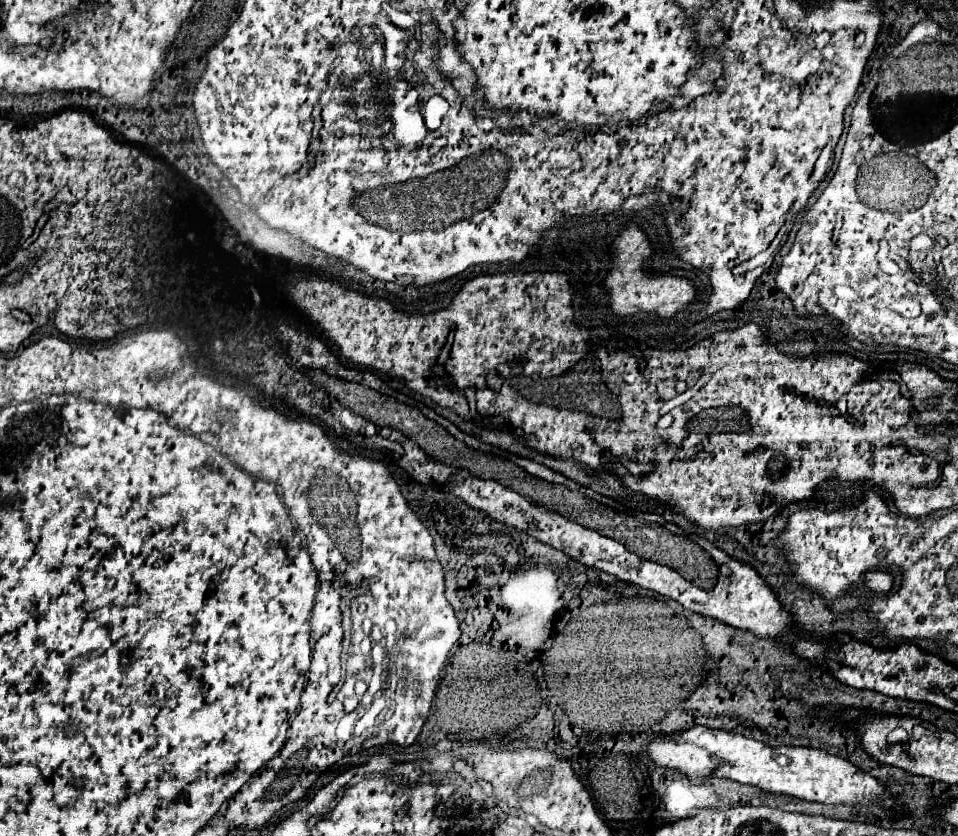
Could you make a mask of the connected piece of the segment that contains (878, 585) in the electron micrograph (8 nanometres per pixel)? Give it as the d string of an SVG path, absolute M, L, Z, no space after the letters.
M871 570L865 576L865 586L875 592L887 592L891 588L891 582L893 582L893 578L883 570Z

